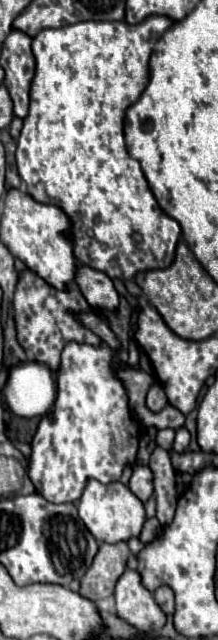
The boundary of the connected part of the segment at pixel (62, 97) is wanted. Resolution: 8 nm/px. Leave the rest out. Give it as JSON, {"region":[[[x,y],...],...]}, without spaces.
{"region":[[[150,16],[142,24],[134,24],[134,26],[130,26],[126,22],[78,22],[78,24],[62,26],[62,28],[46,28],[42,32],[38,32],[38,36],[32,38],[32,54],[34,54],[34,60],[36,60],[36,70],[34,70],[34,78],[32,78],[32,86],[30,86],[30,110],[28,110],[28,116],[24,118],[24,126],[22,126],[22,132],[18,136],[18,148],[16,148],[18,174],[26,182],[26,190],[34,200],[44,202],[44,204],[54,204],[54,206],[58,206],[66,212],[66,216],[72,222],[66,236],[74,244],[76,260],[80,264],[94,268],[94,270],[106,272],[106,276],[118,278],[118,280],[132,280],[138,272],[168,268],[174,260],[174,250],[176,250],[176,244],[180,240],[178,222],[172,220],[170,216],[166,216],[162,212],[162,208],[158,206],[158,202],[156,202],[154,194],[150,192],[148,182],[146,182],[146,178],[140,170],[140,164],[126,154],[124,134],[122,134],[124,132],[124,112],[126,112],[126,108],[140,98],[142,90],[148,84],[148,60],[150,60],[150,54],[152,54],[152,46],[156,42],[156,38],[170,26],[172,26],[172,20],[166,18],[166,16]]]}

